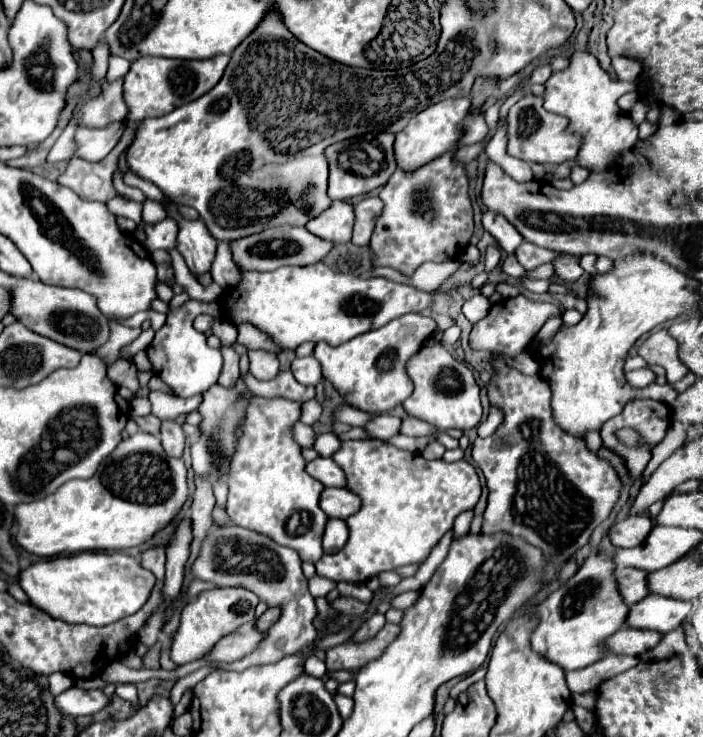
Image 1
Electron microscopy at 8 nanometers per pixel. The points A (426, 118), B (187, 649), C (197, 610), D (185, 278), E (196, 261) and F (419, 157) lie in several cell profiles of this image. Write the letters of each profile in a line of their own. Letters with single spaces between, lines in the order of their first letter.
A F
B C
D
E

